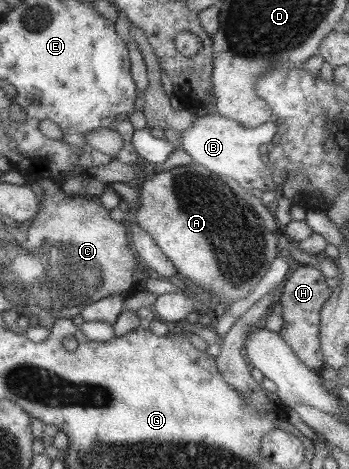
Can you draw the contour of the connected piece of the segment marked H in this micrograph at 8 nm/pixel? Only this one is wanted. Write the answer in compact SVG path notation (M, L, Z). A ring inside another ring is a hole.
M296 265L290 277L282 283L282 296L278 302L282 307L282 326L278 335L288 343L294 355L318 375L323 375L325 367L319 343L319 313L324 302L331 296L331 288L326 285L324 278L312 266Z

